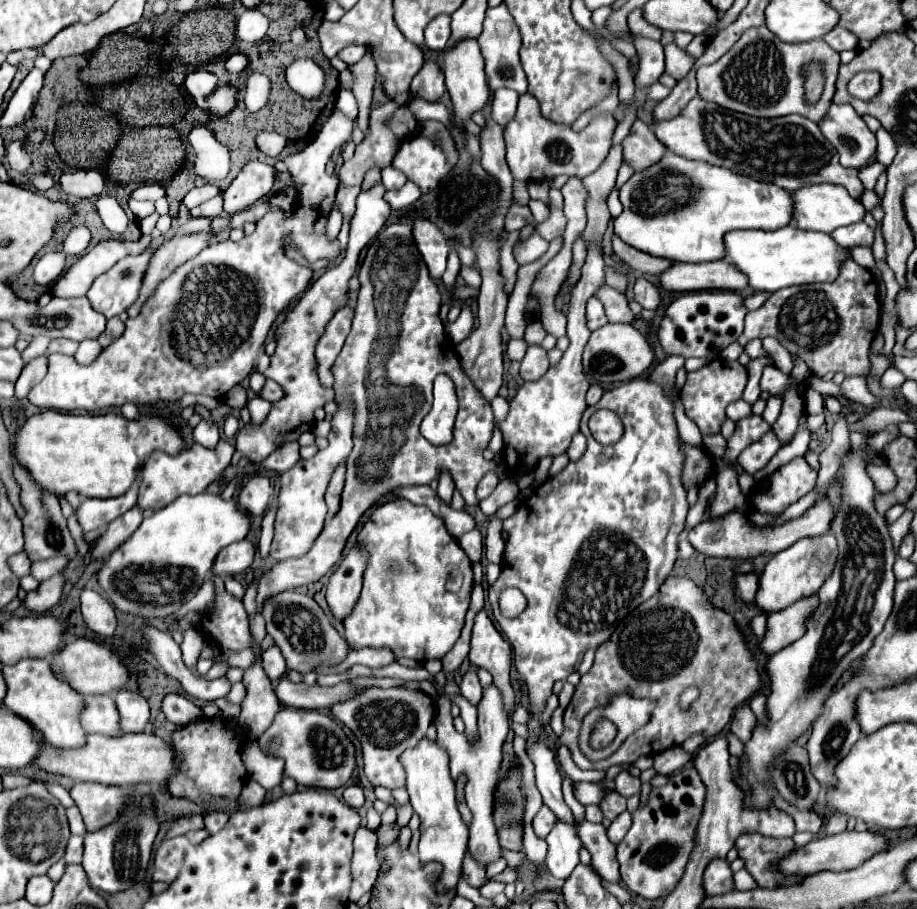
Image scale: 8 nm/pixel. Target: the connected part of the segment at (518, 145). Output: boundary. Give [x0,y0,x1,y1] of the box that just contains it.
[504,93,616,181]

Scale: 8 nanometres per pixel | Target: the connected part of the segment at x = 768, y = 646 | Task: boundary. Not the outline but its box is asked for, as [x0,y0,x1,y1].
[758,595,818,655]

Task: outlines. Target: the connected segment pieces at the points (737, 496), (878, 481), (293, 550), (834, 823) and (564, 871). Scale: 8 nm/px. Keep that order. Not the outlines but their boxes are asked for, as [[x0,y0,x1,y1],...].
[[708,467,746,517],[870,465,896,493],[270,405,352,561],[826,813,846,835],[546,821,580,879]]

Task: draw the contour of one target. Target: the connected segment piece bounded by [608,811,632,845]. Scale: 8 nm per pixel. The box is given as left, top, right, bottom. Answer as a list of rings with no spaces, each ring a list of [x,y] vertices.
[[[624,811],[624,813],[610,825],[610,829],[608,829],[608,839],[610,839],[614,845],[618,845],[618,843],[624,839],[626,831],[630,829],[630,825],[632,825],[632,815],[630,815],[628,811]]]

